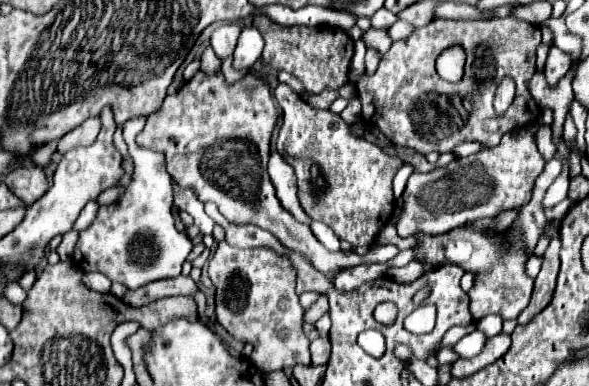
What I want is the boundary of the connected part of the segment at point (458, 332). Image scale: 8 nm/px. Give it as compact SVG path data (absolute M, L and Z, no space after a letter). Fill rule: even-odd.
M472 322L472 323L473 324L470 324L467 327L454 326L450 328L443 336L443 339L440 343L440 346L437 352L439 352L443 347L454 346L466 334L473 332L476 329L476 322Z

